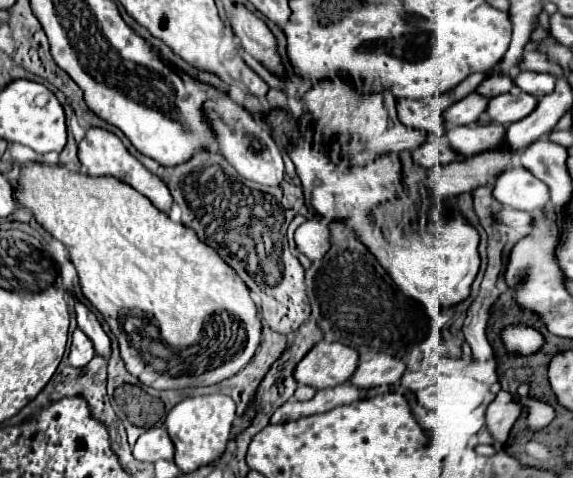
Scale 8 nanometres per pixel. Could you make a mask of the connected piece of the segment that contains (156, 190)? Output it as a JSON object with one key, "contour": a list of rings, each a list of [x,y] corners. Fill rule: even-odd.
{"contour":[[[92,128],[86,138],[78,144],[78,158],[82,162],[82,166],[86,166],[90,176],[114,176],[126,184],[130,184],[134,190],[138,190],[140,194],[144,194],[146,198],[150,198],[150,202],[162,210],[162,212],[170,212],[172,206],[172,194],[166,190],[166,184],[152,174],[150,170],[144,168],[142,162],[138,162],[134,156],[130,156],[130,152],[126,150],[126,146],[118,140],[116,134],[108,134],[104,130]]]}

